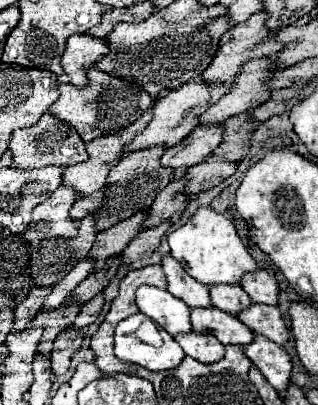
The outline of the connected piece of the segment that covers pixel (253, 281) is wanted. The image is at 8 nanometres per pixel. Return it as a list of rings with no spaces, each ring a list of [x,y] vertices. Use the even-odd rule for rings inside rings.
[[[257,270],[257,272],[245,274],[241,288],[251,296],[251,300],[255,304],[277,306],[277,302],[279,302],[279,284],[265,270]]]

